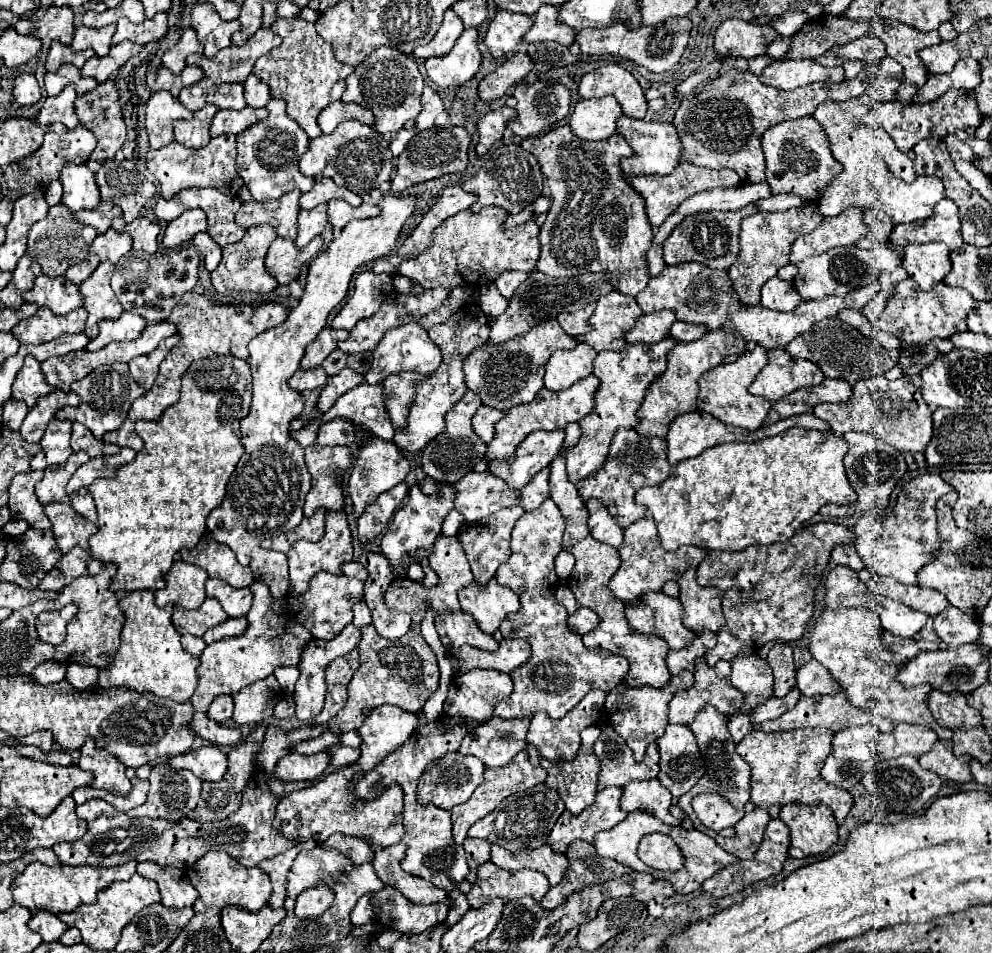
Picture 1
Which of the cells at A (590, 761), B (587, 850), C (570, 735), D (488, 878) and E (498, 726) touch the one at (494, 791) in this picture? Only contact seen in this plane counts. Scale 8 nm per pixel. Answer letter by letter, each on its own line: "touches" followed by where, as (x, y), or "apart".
A: touches (544, 770)
B: apart
C: touches (535, 748)
D: apart
E: touches (508, 762)

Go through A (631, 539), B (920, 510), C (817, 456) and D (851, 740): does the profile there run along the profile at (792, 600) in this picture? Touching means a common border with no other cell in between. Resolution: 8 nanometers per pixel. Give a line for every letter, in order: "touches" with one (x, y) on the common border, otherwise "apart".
A: touches (703, 560)
B: touches (855, 536)
C: touches (757, 544)
D: apart

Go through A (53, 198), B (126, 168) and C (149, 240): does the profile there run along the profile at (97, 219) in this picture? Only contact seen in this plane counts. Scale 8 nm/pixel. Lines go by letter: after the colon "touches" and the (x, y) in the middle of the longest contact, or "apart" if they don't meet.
A: apart
B: touches (114, 204)
C: touches (113, 218)

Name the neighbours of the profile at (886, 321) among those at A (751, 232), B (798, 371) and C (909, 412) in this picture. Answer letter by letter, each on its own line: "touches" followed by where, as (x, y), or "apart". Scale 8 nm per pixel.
A: apart
B: apart
C: apart

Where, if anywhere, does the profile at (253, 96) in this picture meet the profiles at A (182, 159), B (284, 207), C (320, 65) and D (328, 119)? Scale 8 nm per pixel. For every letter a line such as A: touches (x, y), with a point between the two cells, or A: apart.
A: apart
B: apart
C: touches (264, 82)
D: apart

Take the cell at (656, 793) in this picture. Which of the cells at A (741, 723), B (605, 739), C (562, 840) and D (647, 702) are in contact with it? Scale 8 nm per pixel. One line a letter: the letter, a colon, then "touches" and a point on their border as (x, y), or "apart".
A: apart
B: touches (638, 779)
C: touches (619, 802)
D: apart

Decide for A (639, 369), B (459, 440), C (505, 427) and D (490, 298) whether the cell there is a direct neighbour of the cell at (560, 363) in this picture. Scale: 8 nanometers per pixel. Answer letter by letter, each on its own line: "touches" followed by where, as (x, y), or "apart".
A: touches (593, 362)
B: apart
C: touches (569, 386)
D: apart

